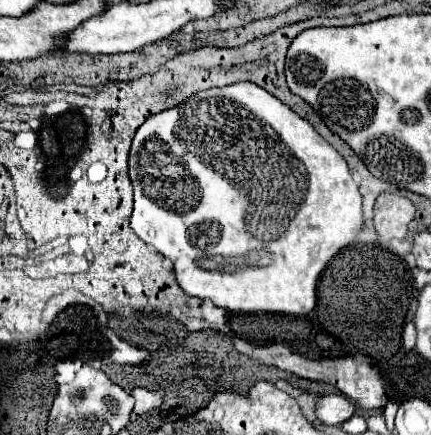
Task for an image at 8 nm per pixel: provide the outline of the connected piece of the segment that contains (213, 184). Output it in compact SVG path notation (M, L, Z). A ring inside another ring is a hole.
M249 81L233 83L223 89L201 91L189 97L185 103L149 117L135 133L133 147L129 153L129 177L135 189L135 207L131 213L131 229L135 231L135 235L143 243L155 247L167 259L171 259L177 283L187 295L209 299L213 305L223 307L225 311L231 313L245 313L245 311L275 311L287 315L311 313L317 303L319 275L343 247L355 243L357 231L365 223L361 211L361 193L349 173L345 159L311 127L311 123L301 119L287 105L279 103L277 97L273 97L271 93Z

